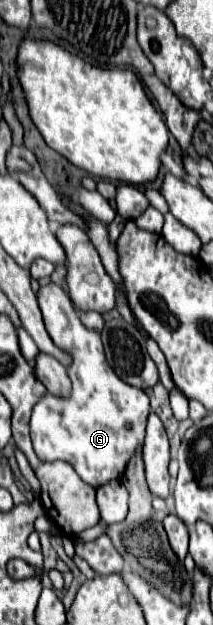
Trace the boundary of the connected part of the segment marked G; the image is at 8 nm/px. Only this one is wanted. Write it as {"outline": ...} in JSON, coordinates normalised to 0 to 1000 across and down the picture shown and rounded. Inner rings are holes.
{"outline":[[[244,451],[197,458],[174,480],[244,547],[338,570],[338,582],[319,586],[338,627],[300,637],[216,627],[150,653],[141,698],[160,723],[207,739],[329,739],[404,774],[469,781],[479,774],[582,762],[601,736],[638,717],[676,710],[704,640],[667,621],[601,618],[498,582],[469,534],[385,518],[319,470],[272,454]],[[376,586],[385,595],[423,595],[423,618],[366,605]],[[592,678],[610,678],[610,685],[592,685]]]}

